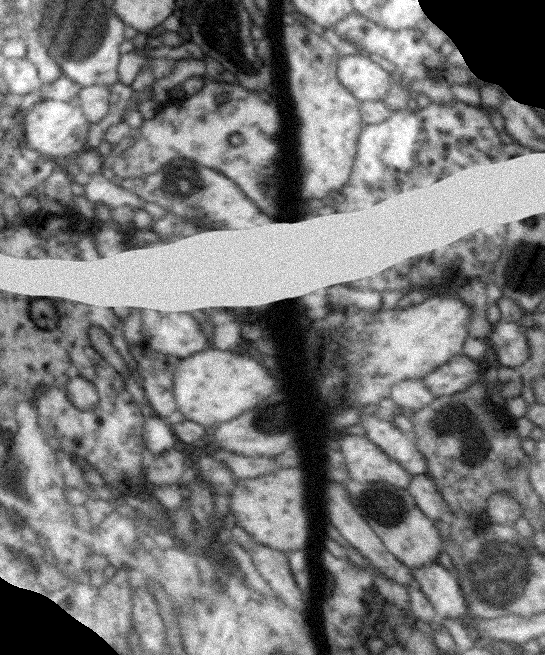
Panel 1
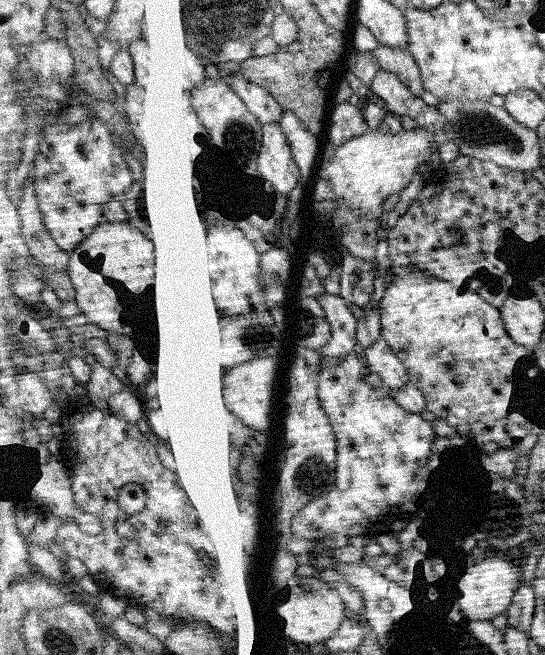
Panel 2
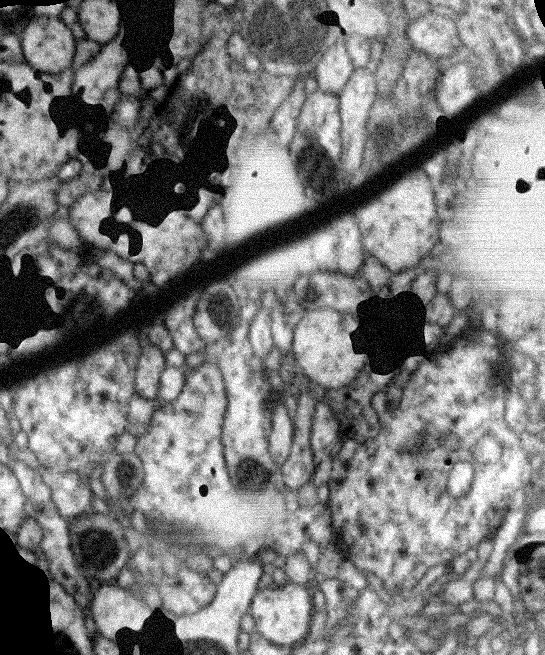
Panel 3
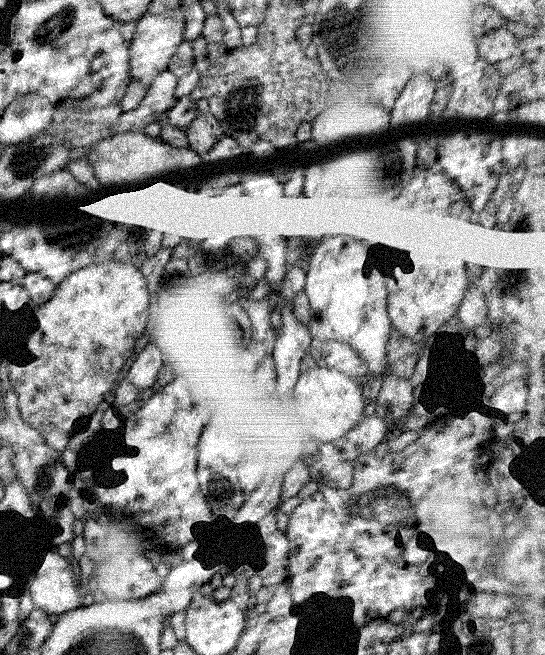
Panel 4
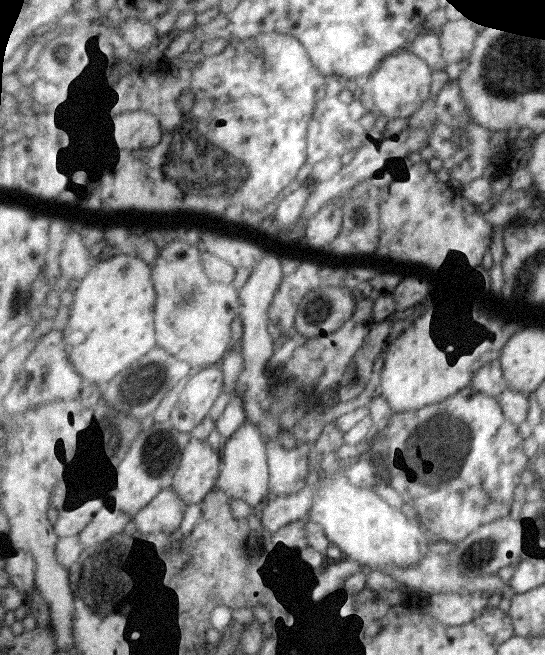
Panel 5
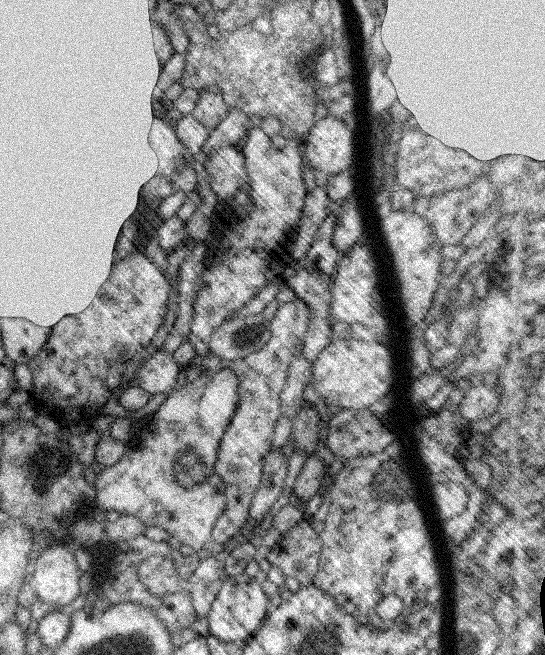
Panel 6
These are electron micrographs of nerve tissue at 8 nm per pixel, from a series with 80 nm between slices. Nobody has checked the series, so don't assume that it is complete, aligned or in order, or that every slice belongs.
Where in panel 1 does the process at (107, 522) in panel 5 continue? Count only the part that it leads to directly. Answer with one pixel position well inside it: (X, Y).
(438, 584)

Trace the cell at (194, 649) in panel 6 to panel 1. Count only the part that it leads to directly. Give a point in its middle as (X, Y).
(21, 75)

